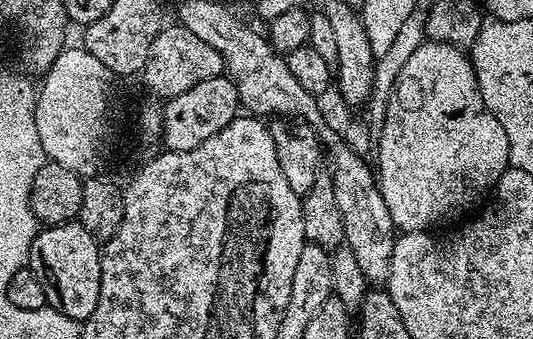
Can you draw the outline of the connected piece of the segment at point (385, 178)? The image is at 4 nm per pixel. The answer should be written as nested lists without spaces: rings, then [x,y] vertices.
[[[427,40],[401,67],[383,131],[377,134],[376,141],[378,186],[384,195],[384,207],[388,207],[388,215],[392,215],[395,230],[402,233],[425,233],[457,213],[469,214],[469,209],[493,190],[500,175],[511,168],[508,135],[504,135],[500,119],[496,119],[484,103],[474,64],[459,46],[445,45],[442,41]]]

